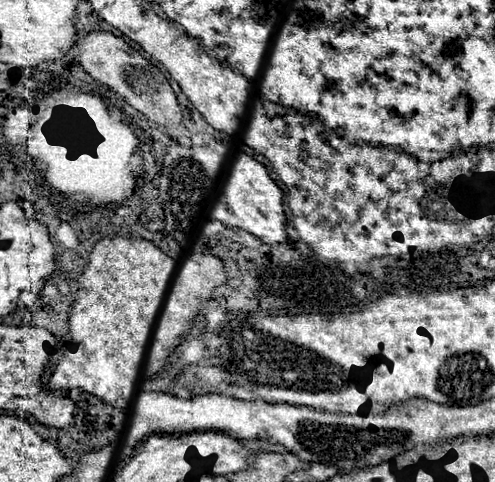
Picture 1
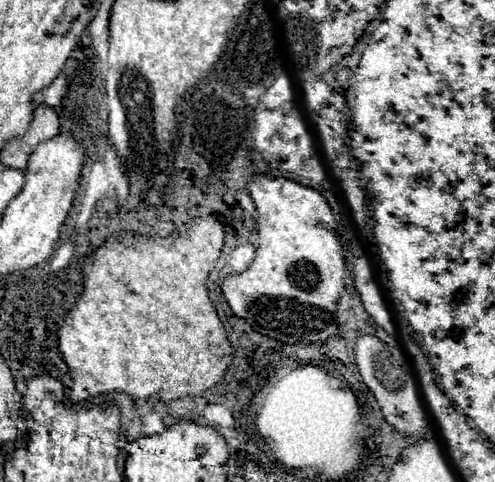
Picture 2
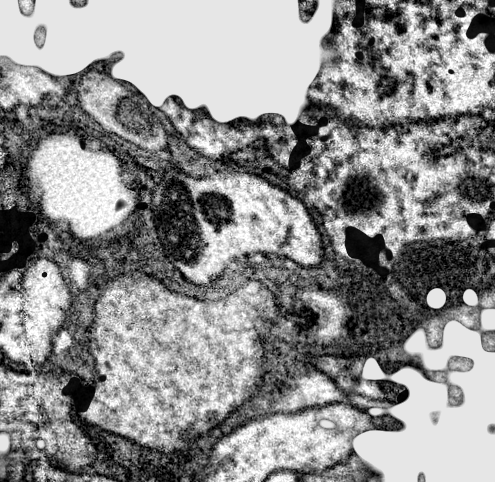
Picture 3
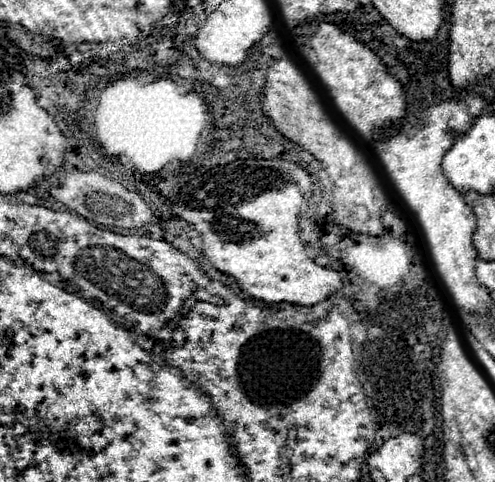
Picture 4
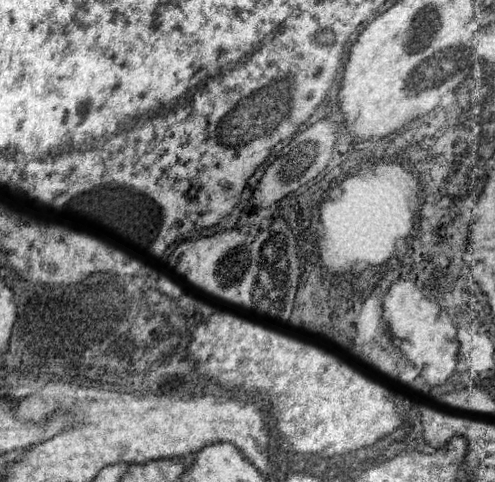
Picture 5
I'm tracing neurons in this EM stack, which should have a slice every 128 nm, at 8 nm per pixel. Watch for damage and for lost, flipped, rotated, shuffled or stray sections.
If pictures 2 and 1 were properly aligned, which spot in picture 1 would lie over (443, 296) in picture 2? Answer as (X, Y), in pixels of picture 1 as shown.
(259, 35)

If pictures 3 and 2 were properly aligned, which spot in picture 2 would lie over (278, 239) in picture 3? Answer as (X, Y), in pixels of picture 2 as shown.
(265, 205)

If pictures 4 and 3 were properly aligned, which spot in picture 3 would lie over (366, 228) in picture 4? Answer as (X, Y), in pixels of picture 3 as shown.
(293, 322)

